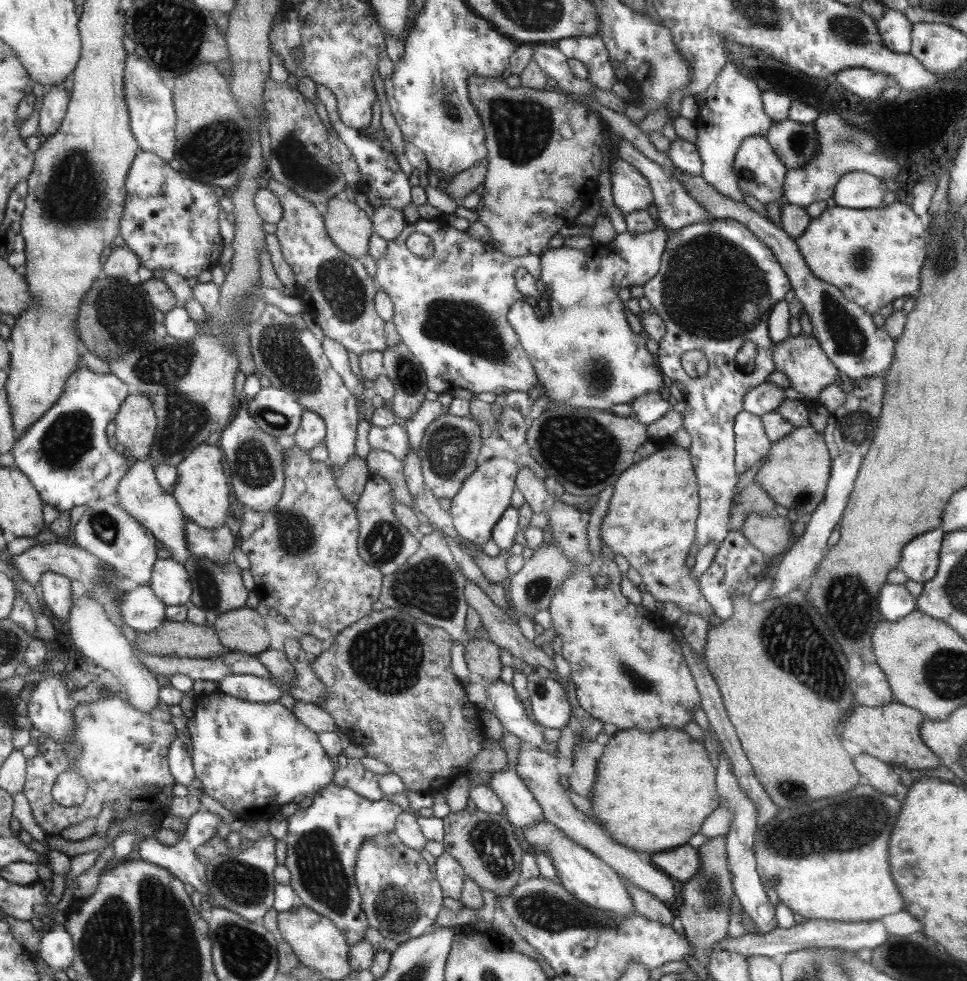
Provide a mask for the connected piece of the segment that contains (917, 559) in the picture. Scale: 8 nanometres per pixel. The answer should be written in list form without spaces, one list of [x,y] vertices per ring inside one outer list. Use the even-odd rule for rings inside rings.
[[[942,527],[918,535],[901,552],[898,568],[910,578],[910,581],[926,583],[937,576],[938,564],[941,564]]]

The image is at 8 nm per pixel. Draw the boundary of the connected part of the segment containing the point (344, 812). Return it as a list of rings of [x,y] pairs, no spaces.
[[[329,784],[328,787],[323,788],[321,791],[313,795],[312,798],[314,802],[311,806],[305,809],[300,808],[294,815],[287,818],[288,830],[285,840],[287,844],[287,858],[284,862],[284,866],[286,866],[286,868],[288,868],[288,870],[291,872],[291,883],[289,885],[292,886],[294,891],[296,891],[296,894],[298,897],[300,897],[302,904],[313,909],[313,911],[320,914],[320,916],[325,916],[326,918],[333,921],[333,923],[337,925],[337,927],[341,929],[343,933],[345,933],[346,940],[349,941],[349,944],[353,946],[356,943],[360,943],[362,940],[364,940],[366,931],[369,930],[369,919],[364,911],[364,898],[361,896],[360,888],[357,884],[358,855],[360,855],[362,846],[365,846],[366,843],[370,842],[370,839],[374,839],[374,837],[378,835],[390,834],[390,832],[395,831],[397,828],[397,820],[400,818],[403,810],[400,805],[393,803],[386,798],[378,801],[371,801],[354,791],[354,789],[342,787],[341,785],[336,784]]]

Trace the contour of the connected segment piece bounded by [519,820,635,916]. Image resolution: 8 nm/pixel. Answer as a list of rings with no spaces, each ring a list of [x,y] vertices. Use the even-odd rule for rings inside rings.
[[[540,820],[532,828],[526,826],[519,832],[523,833],[526,842],[532,845],[535,852],[544,851],[547,854],[556,867],[556,875],[558,875],[560,884],[573,893],[578,900],[584,901],[590,908],[598,908],[602,912],[610,912],[616,916],[634,914],[632,897],[619,874],[594,852],[590,852],[588,848],[582,848],[572,837],[566,836],[566,833],[562,832],[557,825]]]

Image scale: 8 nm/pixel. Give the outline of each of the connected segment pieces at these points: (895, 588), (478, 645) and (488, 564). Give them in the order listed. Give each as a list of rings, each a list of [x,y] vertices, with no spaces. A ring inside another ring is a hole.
[[[886,584],[880,594],[881,616],[888,622],[898,622],[917,609],[917,600],[904,585]]]
[[[476,638],[465,644],[465,658],[470,672],[480,674],[488,682],[494,683],[500,679],[502,663],[501,650],[488,639]]]
[[[461,538],[455,541],[462,550],[466,550],[466,552],[472,556],[472,560],[476,562],[482,573],[484,573],[484,576],[493,585],[496,585],[497,583],[502,584],[503,580],[510,578],[508,569],[506,569],[506,560],[509,556],[522,554],[524,548],[521,544],[514,543],[510,550],[501,551],[497,556],[491,557],[482,551],[478,551],[478,549],[467,544]]]

